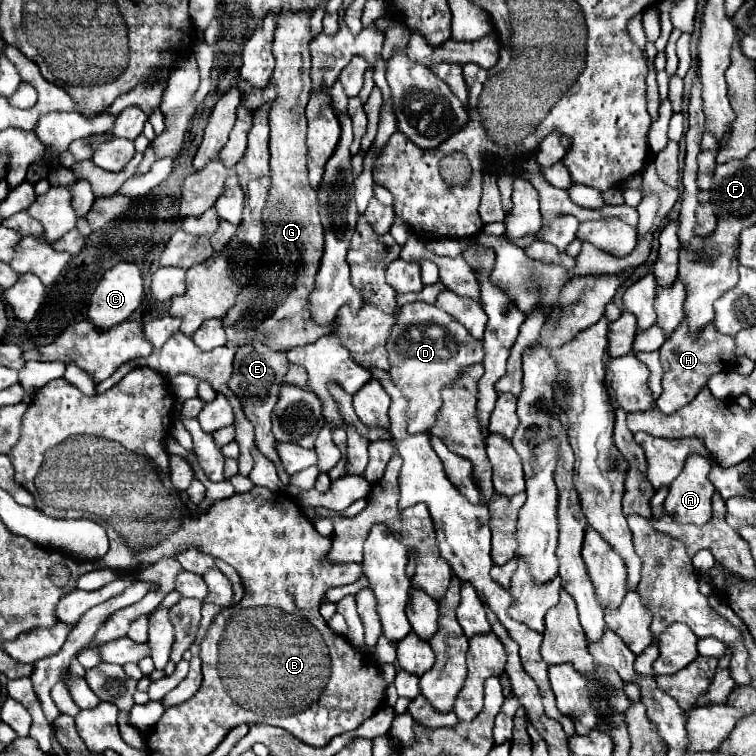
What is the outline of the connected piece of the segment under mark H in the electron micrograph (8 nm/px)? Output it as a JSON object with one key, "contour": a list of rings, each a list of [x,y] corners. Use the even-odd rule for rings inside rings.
{"contour":[[[683,320],[681,326],[665,340],[665,344],[659,348],[659,352],[661,352],[661,364],[663,364],[665,374],[663,374],[663,392],[655,400],[655,406],[663,414],[673,414],[679,408],[683,408],[687,402],[691,402],[707,386],[707,380],[713,374],[717,374],[721,370],[733,368],[735,366],[735,360],[737,360],[733,336],[725,336],[725,334],[717,332],[715,322],[709,322],[693,338],[689,334],[687,320]]]}

